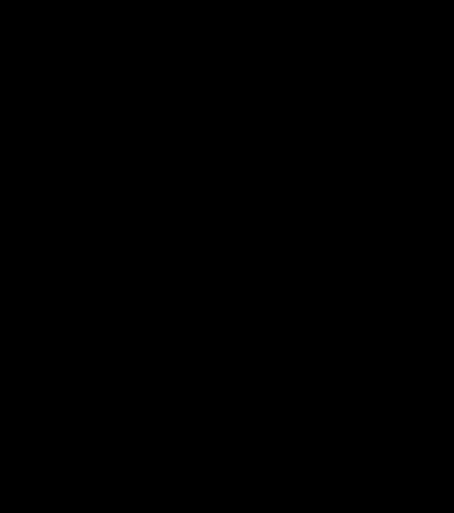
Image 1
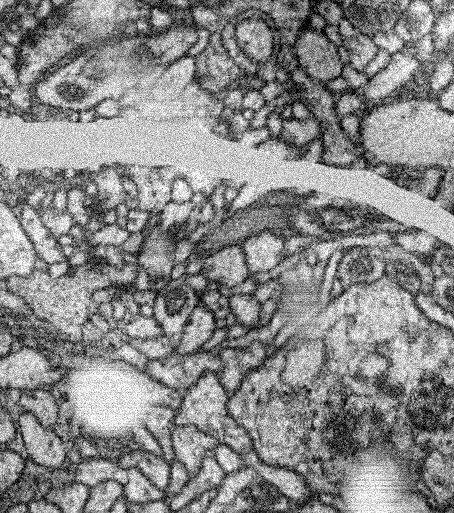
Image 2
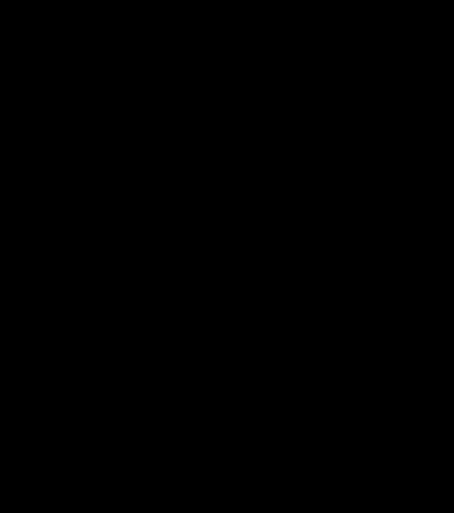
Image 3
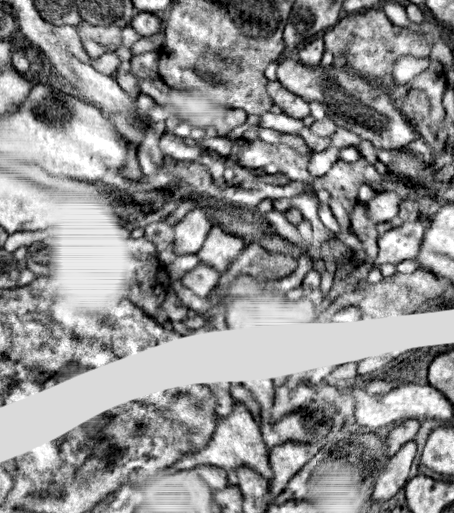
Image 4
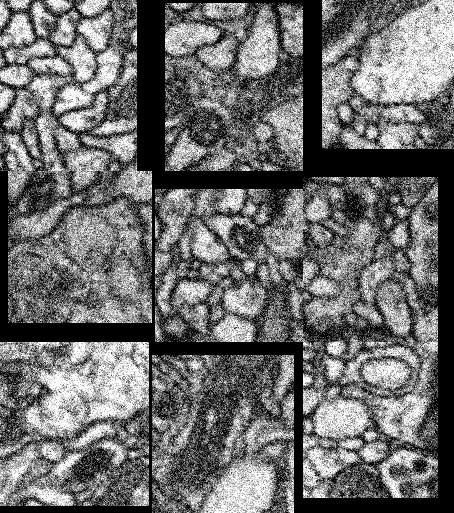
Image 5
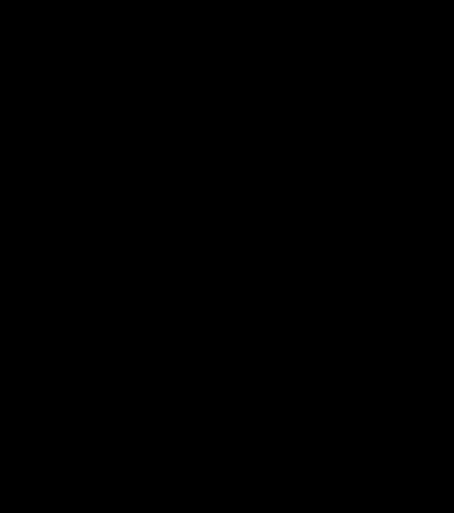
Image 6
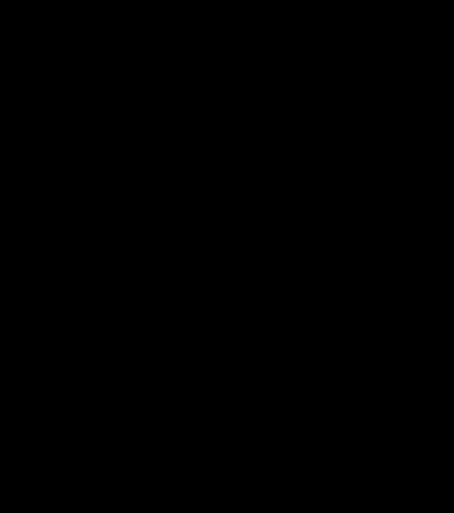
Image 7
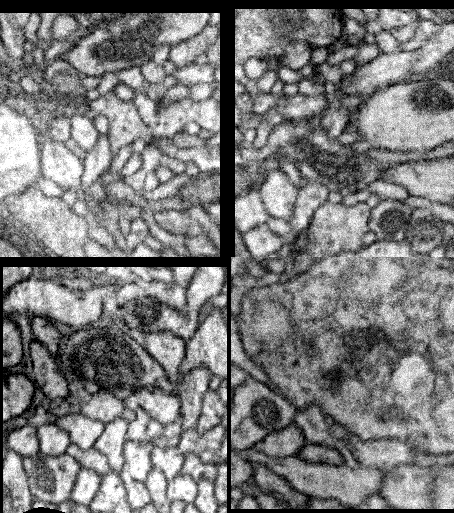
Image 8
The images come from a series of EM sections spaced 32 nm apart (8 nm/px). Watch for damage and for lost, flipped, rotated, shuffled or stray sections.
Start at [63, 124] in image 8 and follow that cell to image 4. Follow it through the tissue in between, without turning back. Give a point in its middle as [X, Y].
[409, 210]

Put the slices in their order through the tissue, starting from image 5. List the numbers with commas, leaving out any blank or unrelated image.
5, 2, 4, 8

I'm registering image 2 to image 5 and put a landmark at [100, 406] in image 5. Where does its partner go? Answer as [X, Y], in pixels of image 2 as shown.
[412, 320]

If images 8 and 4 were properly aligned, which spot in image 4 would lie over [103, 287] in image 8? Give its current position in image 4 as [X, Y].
[356, 390]

